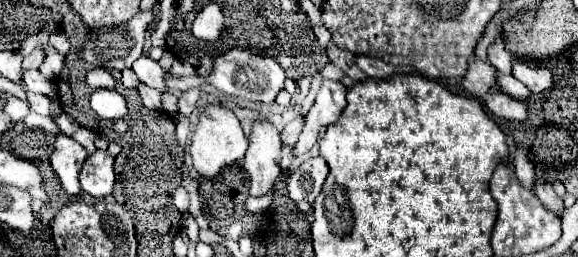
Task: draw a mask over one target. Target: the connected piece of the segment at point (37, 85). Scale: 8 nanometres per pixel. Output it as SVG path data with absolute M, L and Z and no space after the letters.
M30 69L24 73L24 85L32 93L40 93L40 95L48 95L52 99L58 99L58 85L52 80L46 79L36 69Z

